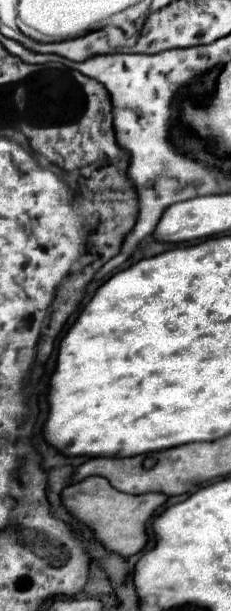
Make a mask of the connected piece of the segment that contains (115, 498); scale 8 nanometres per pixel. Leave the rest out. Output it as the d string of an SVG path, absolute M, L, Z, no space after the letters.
M89 476L81 482L75 482L71 486L67 486L61 494L63 504L85 524L89 524L95 532L95 538L101 540L105 544L107 550L111 552L119 552L121 556L133 556L137 552L141 552L149 540L145 524L147 520L153 516L153 512L167 502L165 494L155 494L155 492L147 492L141 496L133 496L133 494L125 494L115 490L109 480L101 478L101 476Z

